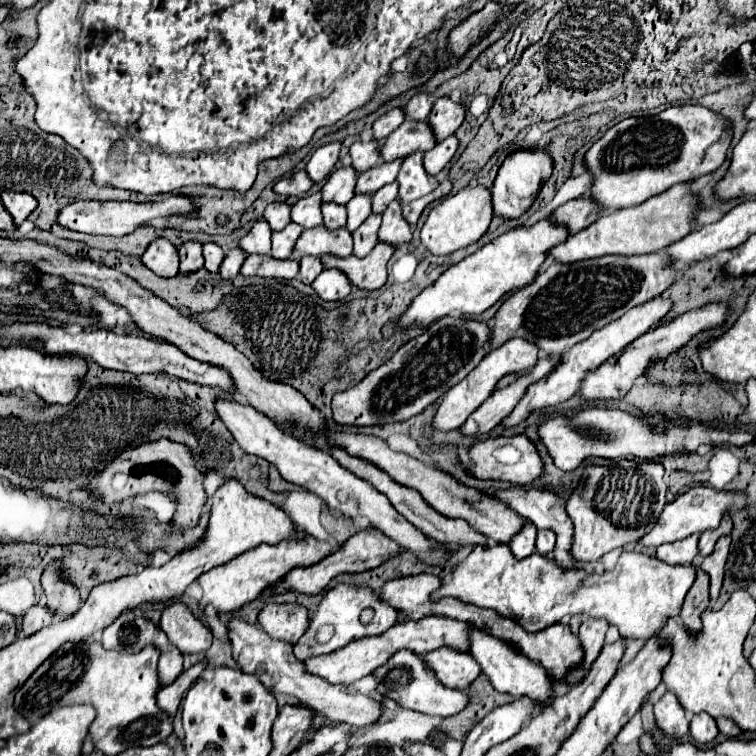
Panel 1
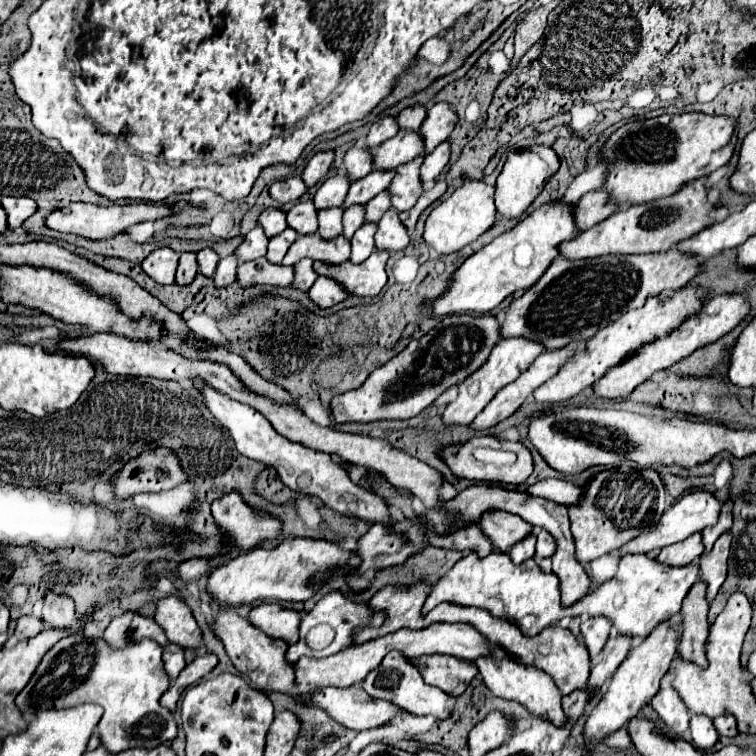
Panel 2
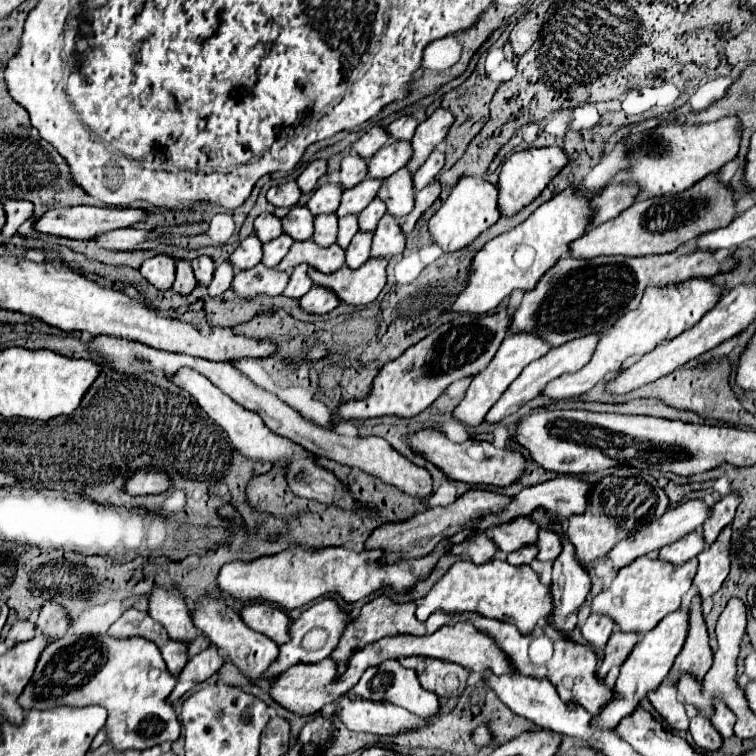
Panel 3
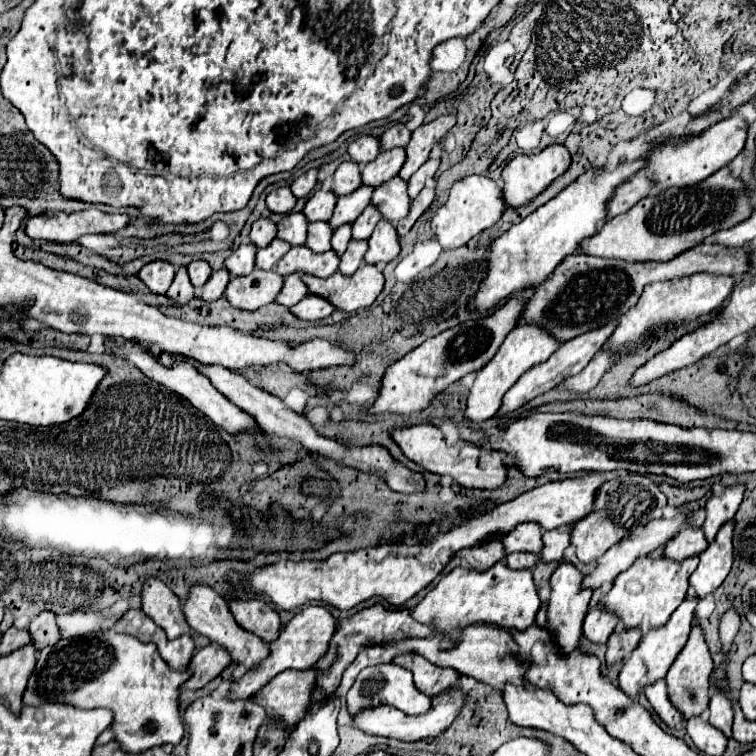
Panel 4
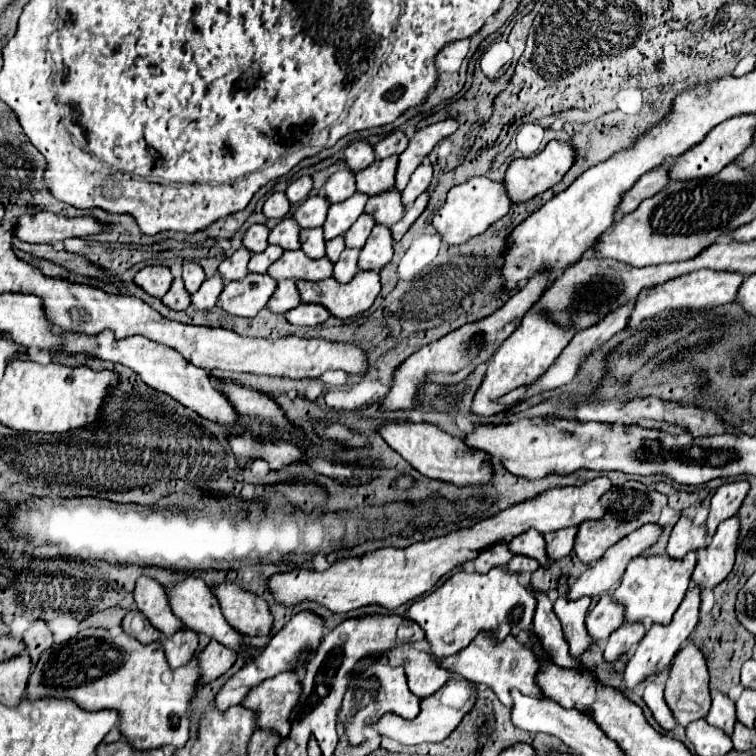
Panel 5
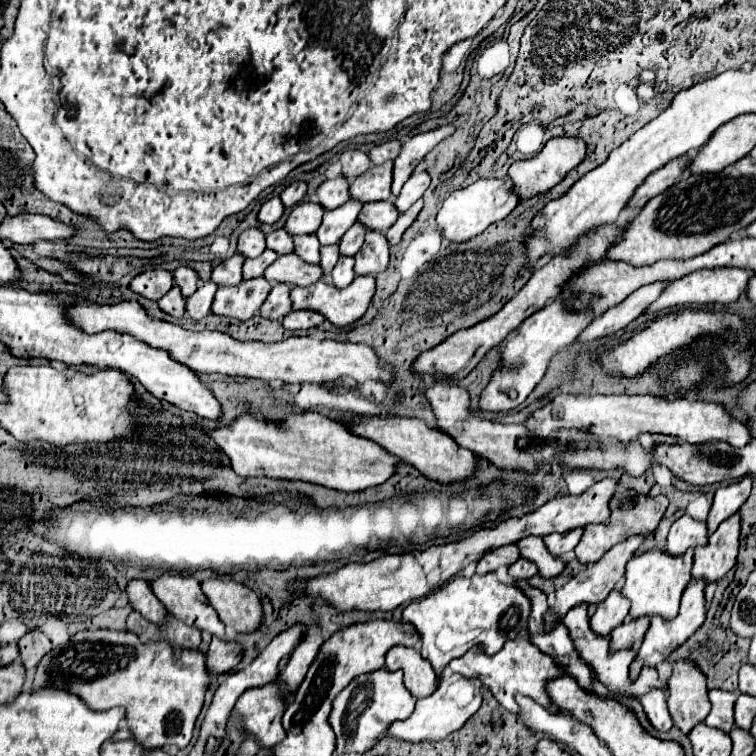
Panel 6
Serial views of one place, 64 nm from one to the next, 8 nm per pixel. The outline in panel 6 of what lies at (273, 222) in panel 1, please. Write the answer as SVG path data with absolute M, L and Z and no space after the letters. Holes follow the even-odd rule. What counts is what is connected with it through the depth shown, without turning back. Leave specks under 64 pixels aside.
M248 228L238 238L238 252L244 254L246 258L260 256L264 252L264 248L266 248L264 232L258 230L258 228Z

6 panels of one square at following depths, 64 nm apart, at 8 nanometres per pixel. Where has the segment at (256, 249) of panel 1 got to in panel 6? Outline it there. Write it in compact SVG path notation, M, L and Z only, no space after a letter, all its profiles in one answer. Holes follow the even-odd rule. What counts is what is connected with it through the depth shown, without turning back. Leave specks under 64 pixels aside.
M234 254L228 260L220 262L214 272L212 272L212 280L218 286L232 286L232 284L240 284L242 282L242 266L244 266L244 256L242 254Z

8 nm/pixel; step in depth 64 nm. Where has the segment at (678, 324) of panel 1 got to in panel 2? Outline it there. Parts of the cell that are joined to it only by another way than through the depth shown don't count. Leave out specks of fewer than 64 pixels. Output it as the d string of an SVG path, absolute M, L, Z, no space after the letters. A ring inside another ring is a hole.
M732 294L732 296L716 296L716 298L708 300L708 302L704 302L702 308L700 308L700 312L688 316L668 336L658 338L654 342L648 342L648 344L640 346L638 352L634 352L632 356L628 356L624 362L616 364L614 368L608 368L606 374L600 380L596 380L596 384L592 384L594 396L608 398L608 400L626 398L638 384L642 384L650 376L666 370L668 366L672 366L680 358L692 354L696 348L706 346L706 344L718 340L720 336L724 336L726 332L730 332L740 320L744 320L748 316L748 310L750 310L750 304L746 300L746 294L742 294L742 296L736 296L736 294Z

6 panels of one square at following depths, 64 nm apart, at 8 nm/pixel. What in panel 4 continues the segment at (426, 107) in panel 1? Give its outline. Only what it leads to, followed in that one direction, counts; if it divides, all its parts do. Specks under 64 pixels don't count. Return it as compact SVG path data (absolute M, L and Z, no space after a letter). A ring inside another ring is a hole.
M396 122L392 124L384 134L382 134L382 150L388 150L392 146L406 146L410 140L410 130L406 128L406 124Z

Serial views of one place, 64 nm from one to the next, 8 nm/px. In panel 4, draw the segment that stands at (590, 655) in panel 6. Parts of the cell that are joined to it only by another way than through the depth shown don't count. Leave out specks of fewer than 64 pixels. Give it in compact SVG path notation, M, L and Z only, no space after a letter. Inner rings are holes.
M560 562L558 568L554 570L552 578L550 578L550 600L548 600L548 628L556 634L554 638L558 640L560 648L564 652L572 652L572 648L578 648L578 640L580 640L580 632L582 632L582 620L592 596L592 590L582 586L584 574L572 564L572 562Z

